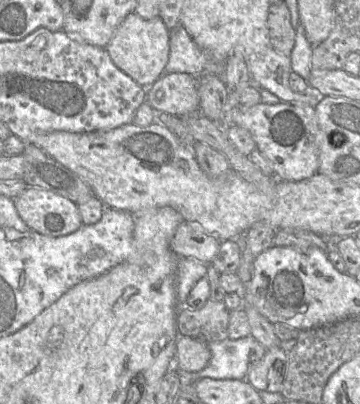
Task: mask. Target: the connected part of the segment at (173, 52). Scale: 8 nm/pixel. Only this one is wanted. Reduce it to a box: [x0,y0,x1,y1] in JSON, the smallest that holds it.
[164,25,224,77]

